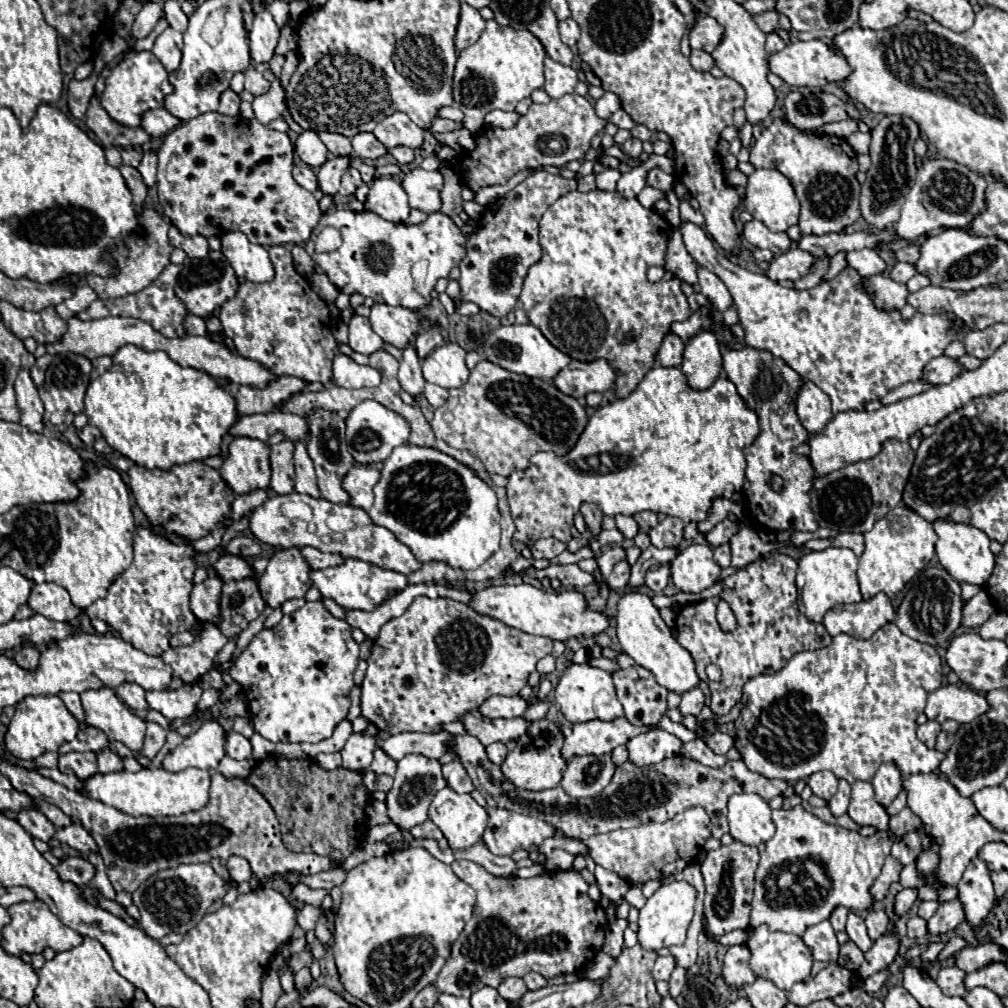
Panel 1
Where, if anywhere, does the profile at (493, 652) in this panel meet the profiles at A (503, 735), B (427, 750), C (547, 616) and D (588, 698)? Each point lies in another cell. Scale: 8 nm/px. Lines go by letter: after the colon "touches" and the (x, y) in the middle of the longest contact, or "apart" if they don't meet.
A: touches (467, 713)
B: touches (417, 731)
C: touches (508, 625)
D: apart

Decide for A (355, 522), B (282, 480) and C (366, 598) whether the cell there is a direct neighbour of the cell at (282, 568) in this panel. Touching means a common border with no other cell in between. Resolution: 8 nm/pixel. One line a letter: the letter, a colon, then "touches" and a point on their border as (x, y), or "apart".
A: touches (286, 547)
B: apart
C: touches (309, 578)

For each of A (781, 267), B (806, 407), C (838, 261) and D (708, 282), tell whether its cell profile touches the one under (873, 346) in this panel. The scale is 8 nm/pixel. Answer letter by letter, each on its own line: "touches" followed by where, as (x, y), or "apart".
A: touches (769, 278)
B: touches (824, 392)
C: touches (835, 276)
D: touches (721, 281)

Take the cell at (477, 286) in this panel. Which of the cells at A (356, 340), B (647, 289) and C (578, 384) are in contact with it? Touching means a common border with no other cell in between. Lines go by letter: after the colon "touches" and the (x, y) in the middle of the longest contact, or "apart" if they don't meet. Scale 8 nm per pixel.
A: apart
B: touches (539, 242)
C: apart

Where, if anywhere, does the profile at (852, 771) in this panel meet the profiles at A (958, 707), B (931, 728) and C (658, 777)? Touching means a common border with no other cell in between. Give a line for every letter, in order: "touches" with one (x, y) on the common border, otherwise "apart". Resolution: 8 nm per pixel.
A: touches (927, 696)
B: touches (921, 741)
C: touches (761, 773)

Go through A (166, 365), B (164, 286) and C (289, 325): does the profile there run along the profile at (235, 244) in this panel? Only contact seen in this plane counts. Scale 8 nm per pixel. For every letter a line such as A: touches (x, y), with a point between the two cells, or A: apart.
A: apart
B: apart
C: touches (273, 269)

